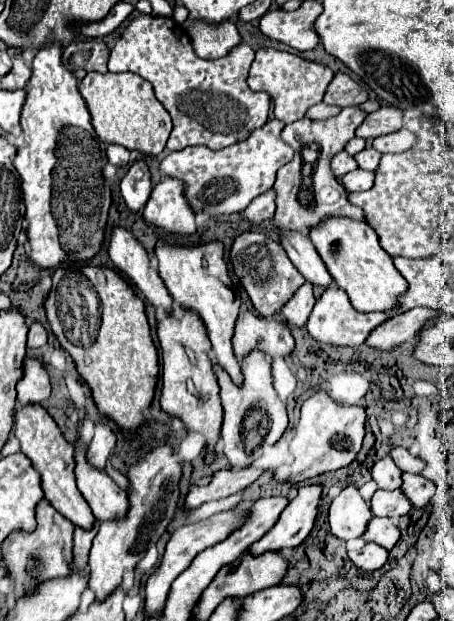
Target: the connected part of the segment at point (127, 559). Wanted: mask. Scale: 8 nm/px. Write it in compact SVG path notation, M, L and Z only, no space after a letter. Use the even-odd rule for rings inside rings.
M160 444L156 448L152 448L148 454L140 456L126 472L126 478L130 482L128 486L128 516L124 520L108 520L100 524L100 530L94 538L92 550L90 550L90 558L88 558L88 566L90 566L90 588L96 592L98 600L104 600L106 596L110 596L116 586L120 586L122 582L122 574L126 570L136 568L136 564L140 562L140 558L144 558L148 544L156 540L158 534L164 532L164 526L168 526L174 520L174 514L178 510L178 502L180 502L180 478L182 478L182 464L178 462L178 458L174 456L174 450L170 444Z

